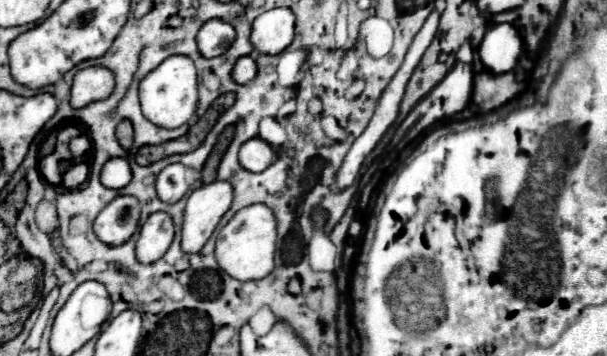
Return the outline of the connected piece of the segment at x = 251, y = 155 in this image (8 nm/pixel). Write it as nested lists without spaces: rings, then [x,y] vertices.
[[[250,138],[240,148],[240,166],[250,172],[262,172],[272,164],[274,150],[262,138]]]

